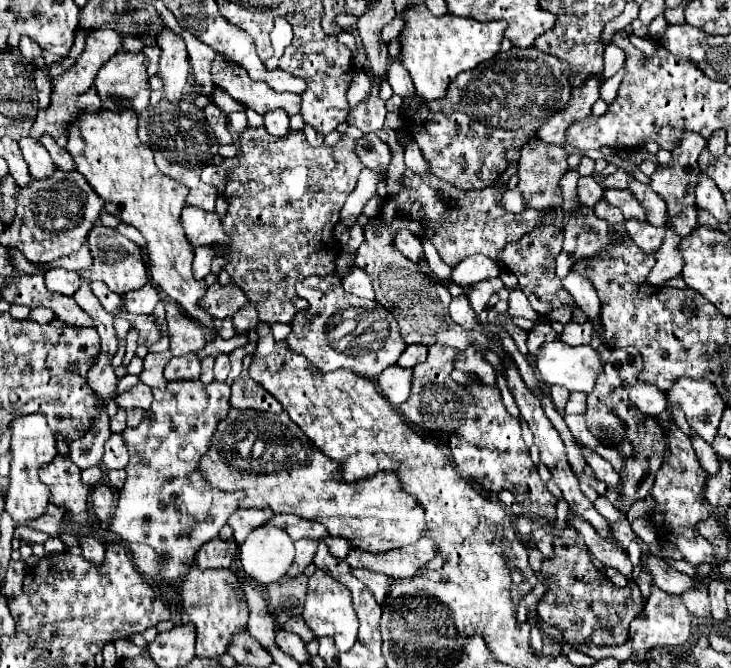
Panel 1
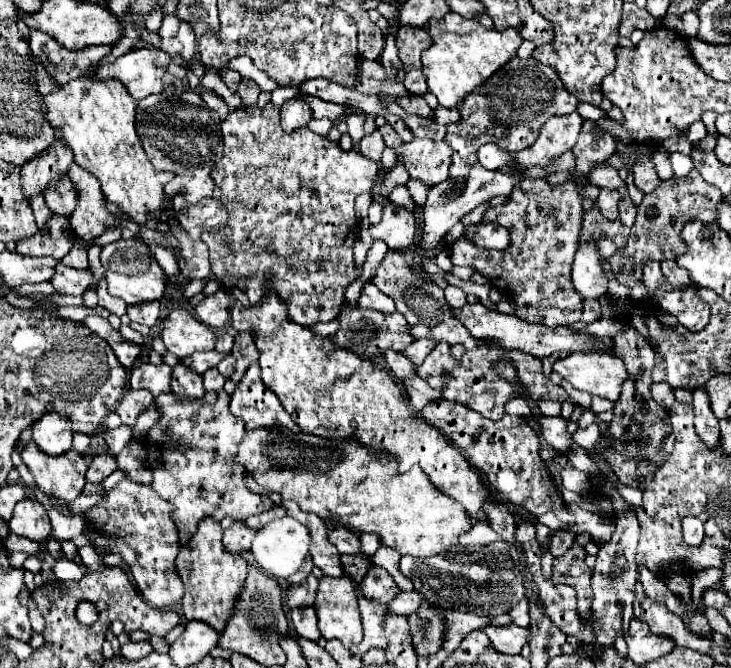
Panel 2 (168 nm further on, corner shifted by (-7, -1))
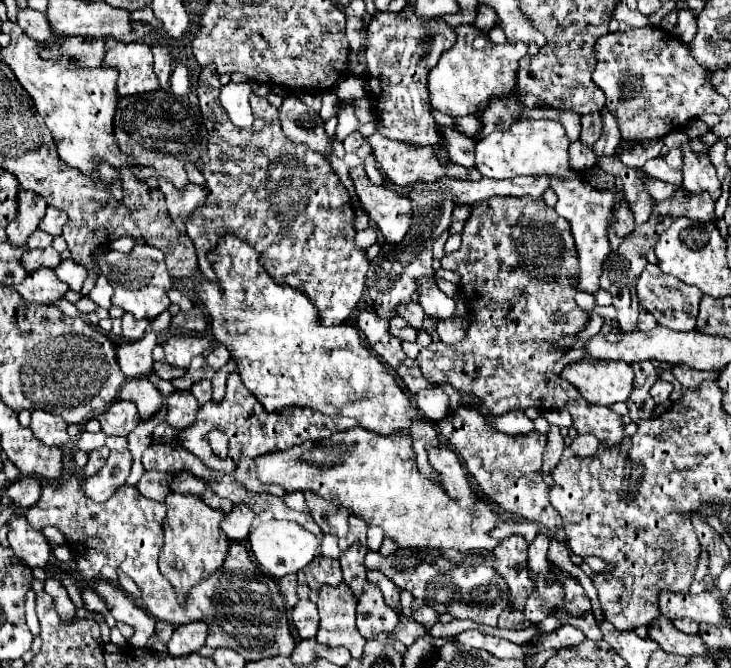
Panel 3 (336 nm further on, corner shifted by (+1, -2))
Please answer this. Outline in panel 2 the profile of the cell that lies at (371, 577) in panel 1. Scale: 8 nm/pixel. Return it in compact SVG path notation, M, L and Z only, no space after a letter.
M400 590L398 598L394 598L394 602L388 604L388 610L394 610L394 614L400 614L400 616L408 616L418 608L420 600L422 596L418 594L418 590L410 590L410 592Z

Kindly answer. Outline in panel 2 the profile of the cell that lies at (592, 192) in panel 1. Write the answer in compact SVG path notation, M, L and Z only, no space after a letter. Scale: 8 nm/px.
M600 190L600 196L598 196L598 200L596 200L596 204L598 204L598 208L600 208L600 212L602 212L602 216L604 218L608 218L608 220L616 220L618 218L618 200L620 200L620 194L614 190Z

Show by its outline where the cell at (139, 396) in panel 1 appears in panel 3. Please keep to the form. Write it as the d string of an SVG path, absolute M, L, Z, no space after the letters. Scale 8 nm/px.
M116 401L106 413L96 417L106 435L128 435L136 427L136 407L128 401Z

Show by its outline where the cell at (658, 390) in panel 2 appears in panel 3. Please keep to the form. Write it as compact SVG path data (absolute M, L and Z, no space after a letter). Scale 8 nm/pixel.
M656 381L654 383L654 387L650 389L650 395L652 395L652 399L660 405L660 403L664 403L664 401L668 401L668 397L670 397L670 393L672 393L672 383L666 383L666 381Z

